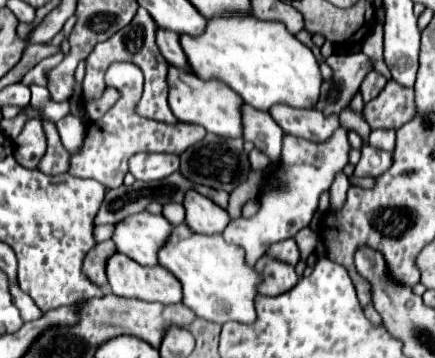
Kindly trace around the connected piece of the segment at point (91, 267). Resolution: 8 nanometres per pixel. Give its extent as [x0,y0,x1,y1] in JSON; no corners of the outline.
[84,240,116,286]

